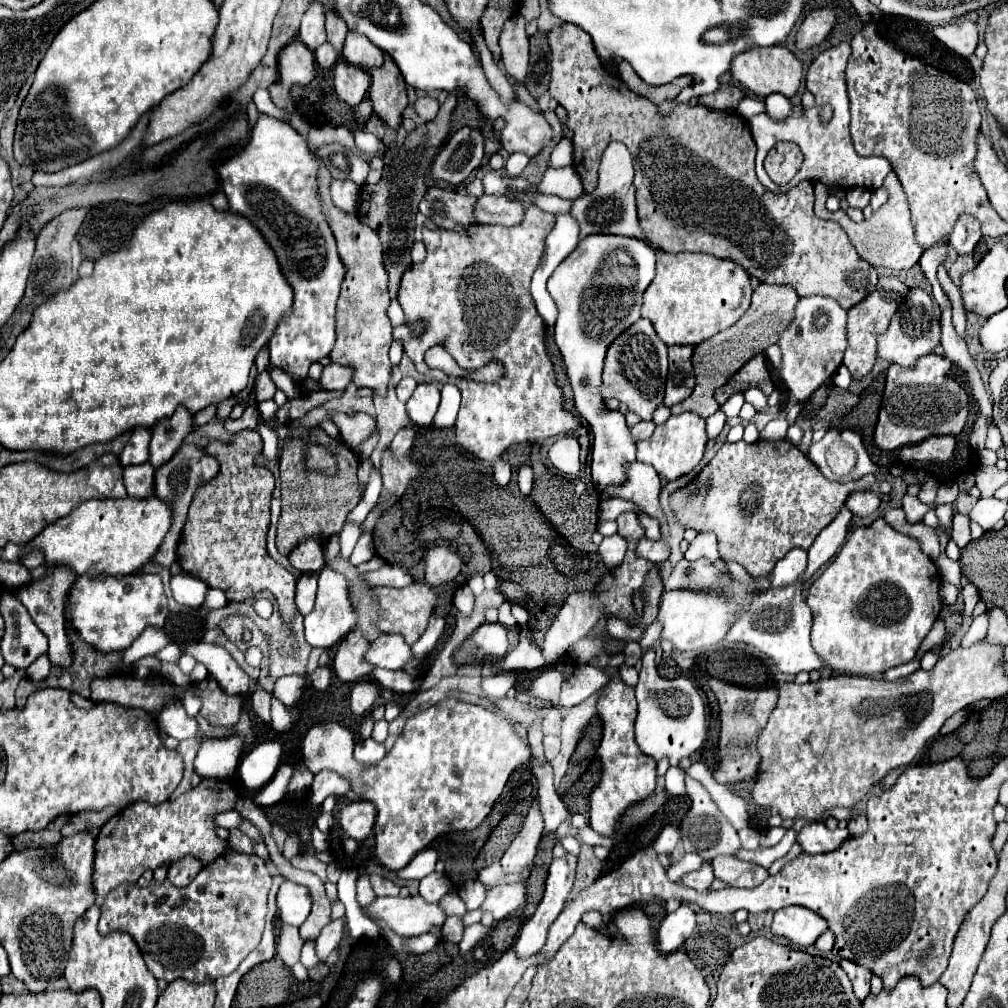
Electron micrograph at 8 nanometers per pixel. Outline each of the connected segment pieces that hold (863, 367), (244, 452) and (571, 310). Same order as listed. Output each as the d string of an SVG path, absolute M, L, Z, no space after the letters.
M882 274L878 280L878 286L876 286L876 292L872 292L860 304L856 304L848 310L848 348L844 354L844 366L856 378L862 378L872 370L872 366L876 362L876 336L880 332L884 332L884 328L888 326L888 320L890 320L892 312L896 310L900 298L906 294L906 290L908 290L908 286L904 282L900 282L896 276Z
M244 430L234 434L234 440L226 442L228 452L224 458L218 458L218 476L196 490L188 520L178 540L176 562L186 574L204 580L212 588L220 588L228 602L248 600L248 596L254 596L260 590L272 592L282 624L290 626L292 618L298 614L294 604L296 578L266 550L274 474L256 462L256 458L262 454L262 438L256 430L250 430L250 458L246 444Z
M594 234L576 246L576 250L556 268L548 280L548 292L558 306L556 344L564 358L568 378L574 390L576 412L592 430L592 482L604 488L610 482L624 480L624 464L636 460L636 444L628 434L620 412L608 412L598 396L600 368L608 344L640 318L642 292L656 276L656 252L642 240L628 236Z

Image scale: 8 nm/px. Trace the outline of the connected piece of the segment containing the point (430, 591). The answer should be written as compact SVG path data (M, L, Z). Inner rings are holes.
M416 582L412 586L406 588L378 588L378 600L380 600L380 608L382 608L382 618L380 618L380 630L382 632L392 632L392 634L402 634L406 638L408 644L414 644L422 632L426 630L428 618L434 612L436 604L440 600L446 600L450 594L450 590L444 592L436 592L434 588L430 588L428 584Z

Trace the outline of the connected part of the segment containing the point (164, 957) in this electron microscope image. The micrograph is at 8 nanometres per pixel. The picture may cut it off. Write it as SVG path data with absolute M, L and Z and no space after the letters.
M228 852L202 868L200 874L188 884L188 888L172 888L172 884L152 882L148 888L116 888L108 894L108 900L102 906L102 916L98 930L108 934L110 930L122 930L136 938L136 944L142 950L148 970L160 980L186 980L194 984L204 984L208 980L218 982L230 976L238 964L258 946L264 930L264 920L268 912L268 890L272 886L272 876L266 868L266 862L256 854L238 854Z

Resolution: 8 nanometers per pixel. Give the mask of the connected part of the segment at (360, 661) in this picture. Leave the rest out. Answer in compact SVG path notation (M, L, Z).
M358 628L348 632L340 640L336 654L334 654L334 662L332 662L334 674L338 676L338 680L358 682L376 668L370 662L366 662L366 658L364 658L368 648L370 648L370 640Z

